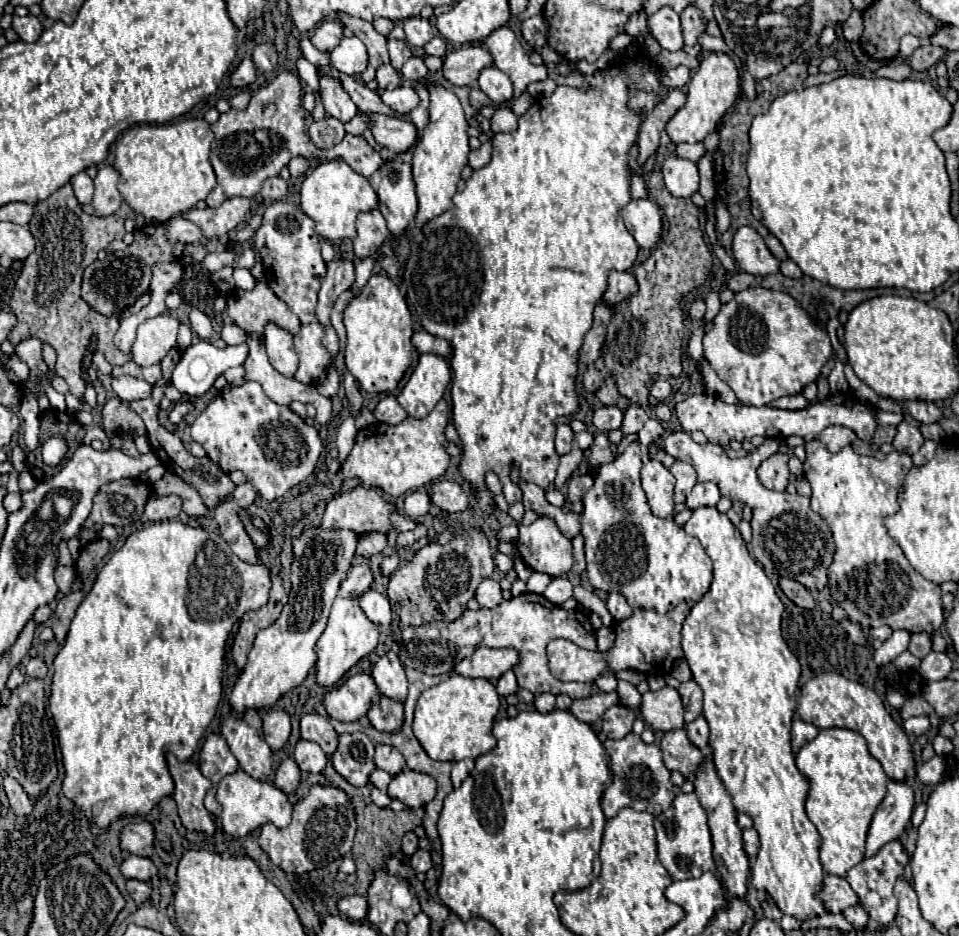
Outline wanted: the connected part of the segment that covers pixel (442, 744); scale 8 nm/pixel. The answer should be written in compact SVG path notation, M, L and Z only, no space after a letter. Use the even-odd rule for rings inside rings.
M451 674L445 682L439 682L437 686L425 690L419 696L417 706L415 706L413 734L431 760L441 760L441 762L459 762L459 760L467 760L467 758L475 760L477 756L491 752L495 748L495 738L491 734L491 728L493 728L497 710L499 710L499 696L495 692L495 686L489 680Z

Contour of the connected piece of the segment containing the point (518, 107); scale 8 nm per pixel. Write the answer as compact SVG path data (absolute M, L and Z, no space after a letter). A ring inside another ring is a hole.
M524 92L517 100L514 101L512 110L517 116L521 116L531 107L533 102L534 98L528 92Z

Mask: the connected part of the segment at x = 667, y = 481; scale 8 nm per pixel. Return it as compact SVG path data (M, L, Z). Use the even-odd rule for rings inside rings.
M645 460L641 468L641 484L647 494L647 502L651 512L659 518L671 520L673 518L673 474L657 460Z

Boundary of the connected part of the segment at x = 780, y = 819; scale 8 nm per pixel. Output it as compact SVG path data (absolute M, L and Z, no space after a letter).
M717 508L693 510L693 516L685 524L685 532L695 536L705 548L707 556L713 560L711 586L707 594L691 608L681 630L681 644L693 680L705 694L703 716L711 728L709 746L713 752L713 764L733 800L733 806L737 812L745 812L753 818L753 828L761 838L761 850L751 868L751 884L757 890L765 890L781 912L807 920L823 912L823 906L819 900L815 900L815 894L825 872L819 862L819 832L805 814L809 784L797 770L795 756L791 752L791 718L797 706L795 694L799 688L801 666L781 636L783 602L775 594L775 588L765 576L763 568L747 552L739 530Z

